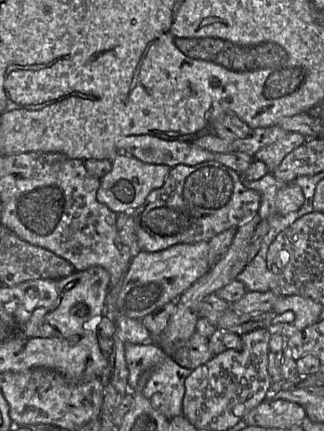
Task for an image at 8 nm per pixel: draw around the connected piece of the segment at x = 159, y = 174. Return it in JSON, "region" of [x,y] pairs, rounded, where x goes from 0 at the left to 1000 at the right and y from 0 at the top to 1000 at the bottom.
{"region":[[[367,355],[346,371],[343,397],[309,418],[296,459],[361,497],[410,492],[466,443],[503,432],[525,392],[515,383],[448,378],[398,357]]]}

